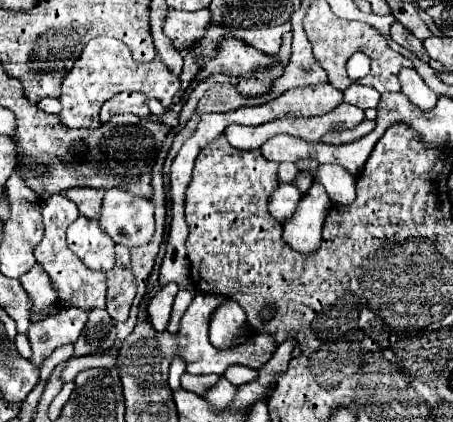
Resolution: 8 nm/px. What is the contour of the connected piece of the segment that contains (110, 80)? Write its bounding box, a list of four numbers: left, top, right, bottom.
[59,37,181,129]

